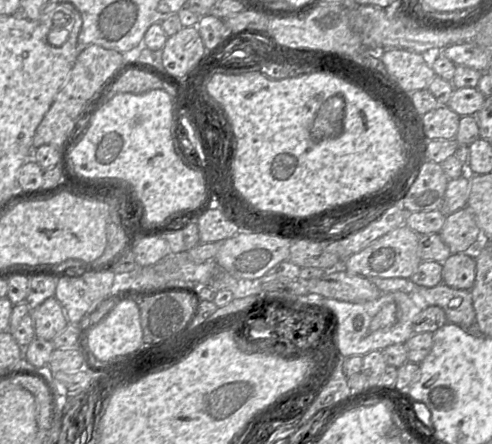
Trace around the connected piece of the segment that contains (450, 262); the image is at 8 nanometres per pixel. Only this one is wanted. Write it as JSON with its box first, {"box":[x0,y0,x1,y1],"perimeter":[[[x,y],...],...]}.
{"box":[442,252,475,291],"perimeter":[[[473,252],[453,253],[442,263],[442,282],[452,288],[470,291],[475,277]]]}

